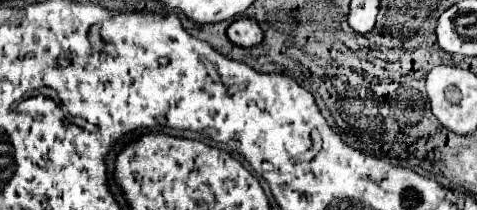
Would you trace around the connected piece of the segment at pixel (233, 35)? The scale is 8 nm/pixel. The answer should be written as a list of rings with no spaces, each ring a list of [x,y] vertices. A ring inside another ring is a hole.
[[[240,17],[236,19],[228,31],[226,31],[230,43],[238,45],[238,47],[254,47],[262,41],[262,29],[258,27],[258,23],[254,19],[246,19],[246,17]]]

